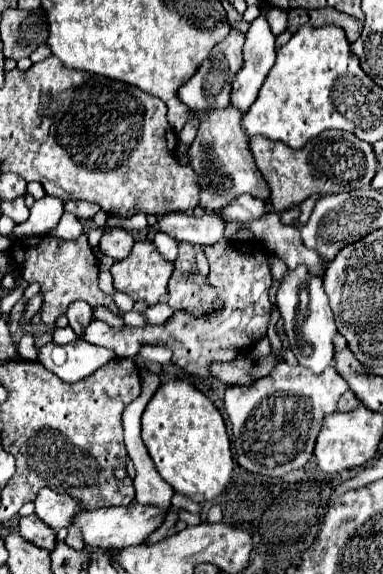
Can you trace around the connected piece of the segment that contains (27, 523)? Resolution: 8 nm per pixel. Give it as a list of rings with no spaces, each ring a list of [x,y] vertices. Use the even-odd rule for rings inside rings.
[[[35,513],[19,519],[19,533],[23,539],[27,539],[29,543],[33,543],[41,549],[51,551],[55,547],[55,531],[51,527],[47,527]]]

